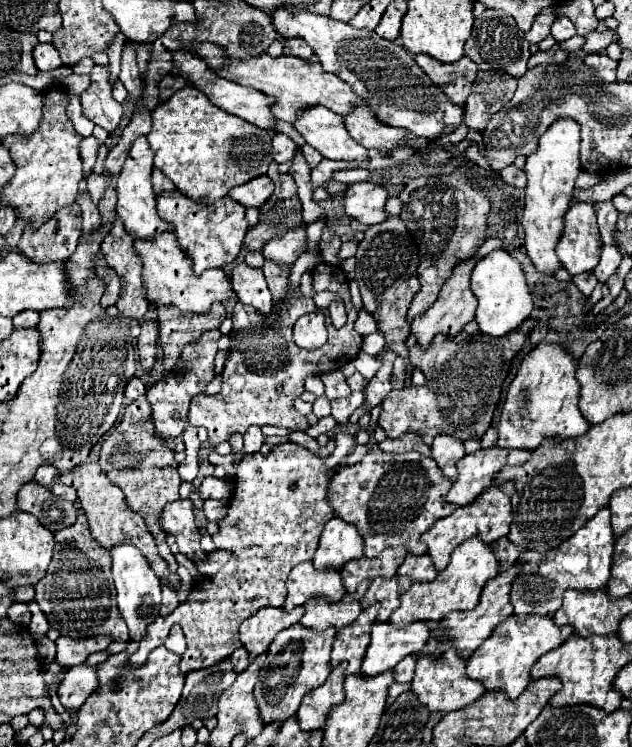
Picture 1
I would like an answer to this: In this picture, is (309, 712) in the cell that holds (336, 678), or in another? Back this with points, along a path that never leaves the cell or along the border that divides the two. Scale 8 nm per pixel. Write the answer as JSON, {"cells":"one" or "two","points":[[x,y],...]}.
{"cells":"one","points":[[325,691],[316,716]]}

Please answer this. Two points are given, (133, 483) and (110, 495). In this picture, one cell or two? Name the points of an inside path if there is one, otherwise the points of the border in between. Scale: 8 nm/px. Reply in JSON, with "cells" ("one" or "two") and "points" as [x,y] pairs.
{"cells":"two","points":[[97,463],[108,477],[108,480],[119,486],[119,489],[124,493],[128,508],[136,512],[136,514],[140,514],[152,535]]}

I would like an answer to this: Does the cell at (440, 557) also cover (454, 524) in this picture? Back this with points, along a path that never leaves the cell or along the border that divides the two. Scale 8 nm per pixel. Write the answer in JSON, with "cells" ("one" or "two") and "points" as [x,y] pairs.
{"cells":"one","points":[[444,539]]}

